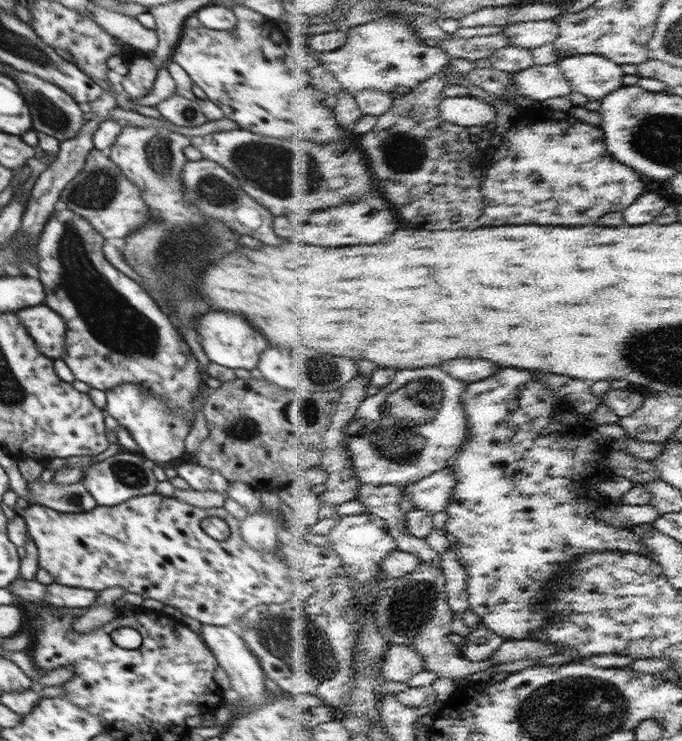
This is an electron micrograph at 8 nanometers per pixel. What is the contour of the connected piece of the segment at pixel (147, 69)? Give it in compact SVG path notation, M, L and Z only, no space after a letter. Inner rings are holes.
M134 58L129 62L129 71L123 76L122 92L125 92L131 100L136 100L150 94L158 76L158 66L151 58Z

